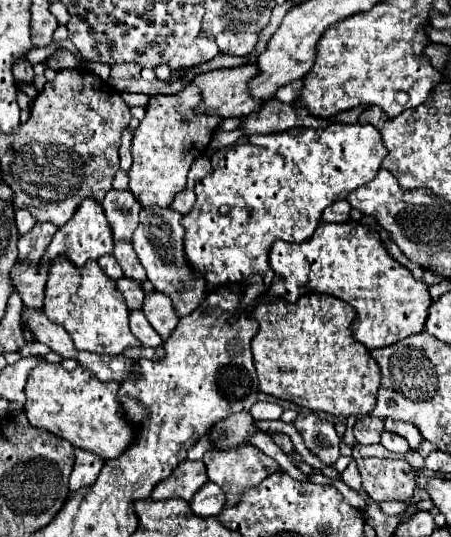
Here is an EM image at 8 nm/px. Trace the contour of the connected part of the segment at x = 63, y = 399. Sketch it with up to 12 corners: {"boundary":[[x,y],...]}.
{"boundary":[[39,365],[33,427],[103,459],[133,445],[119,383]]}

